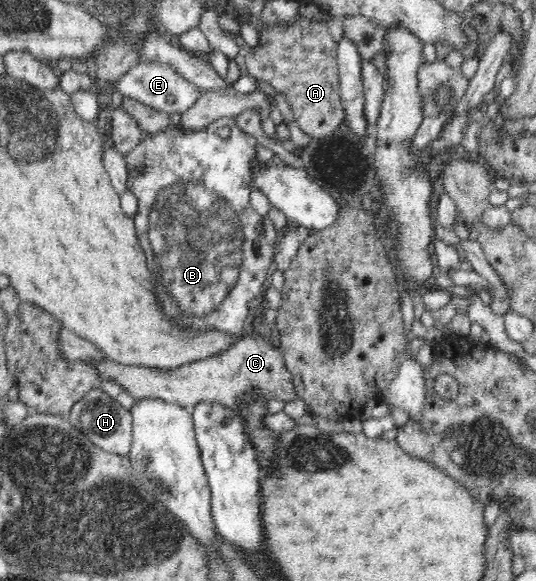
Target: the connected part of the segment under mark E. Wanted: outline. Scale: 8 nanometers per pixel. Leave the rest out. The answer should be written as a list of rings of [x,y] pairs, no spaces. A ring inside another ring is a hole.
[[[149,61],[149,63],[140,62],[131,70],[127,71],[123,77],[113,82],[104,79],[92,80],[88,74],[79,74],[72,69],[58,73],[60,75],[60,88],[69,95],[80,89],[93,92],[94,94],[98,94],[104,90],[110,94],[118,91],[124,97],[133,98],[168,114],[187,111],[187,108],[190,108],[195,103],[195,100],[202,95],[202,91],[196,85],[183,78],[181,74],[167,63],[154,63],[153,61]]]

